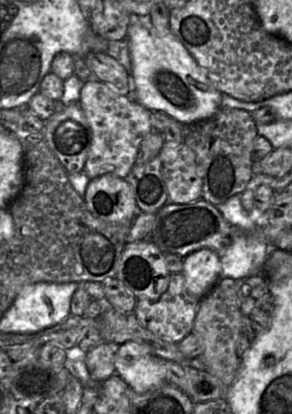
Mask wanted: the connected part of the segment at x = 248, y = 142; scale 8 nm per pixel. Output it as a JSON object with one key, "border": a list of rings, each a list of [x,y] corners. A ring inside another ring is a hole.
{"border":[[[221,107],[209,118],[183,124],[182,135],[183,142],[195,152],[196,162],[202,170],[202,199],[217,206],[253,184],[253,149],[259,134],[251,113]]]}

